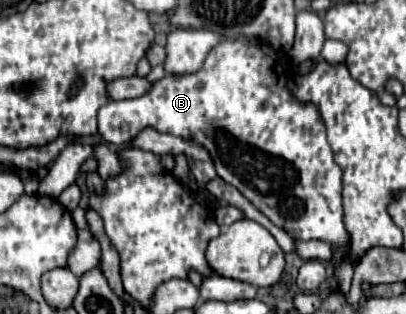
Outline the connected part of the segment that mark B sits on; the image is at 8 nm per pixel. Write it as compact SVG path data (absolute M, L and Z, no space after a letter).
M236 36L236 38L222 38L222 42L218 42L218 46L214 46L214 50L210 50L210 54L206 56L206 62L202 64L202 70L198 70L198 74L182 74L182 78L174 78L172 74L166 74L162 80L152 82L148 92L138 96L138 98L128 98L128 100L120 100L120 102L106 102L106 106L102 106L98 110L98 134L106 140L112 142L116 146L124 146L130 142L132 136L136 136L142 128L156 128L158 132L166 132L166 134L174 134L180 136L184 140L192 140L198 142L198 146L206 148L214 160L216 172L218 176L236 186L266 218L270 218L278 228L284 228L292 238L296 240L322 240L328 244L346 244L348 242L348 232L344 228L344 220L342 220L342 202L340 202L340 194L342 194L342 170L336 166L336 162L332 160L332 150L326 142L326 128L322 122L322 116L318 114L318 106L314 106L312 102L298 102L294 98L294 94L286 88L288 80L290 80L290 72L288 68L284 68L278 62L278 52L266 44L266 42L258 42L250 36Z

